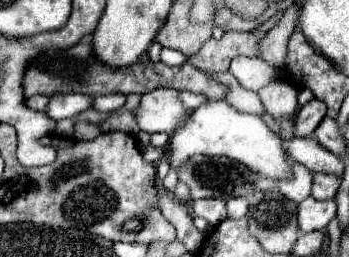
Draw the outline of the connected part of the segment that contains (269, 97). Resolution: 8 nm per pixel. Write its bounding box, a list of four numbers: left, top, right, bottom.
[258,81,298,119]

